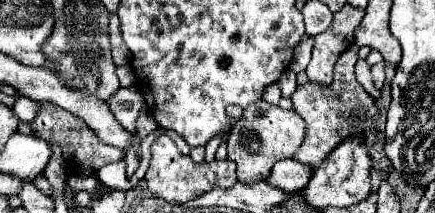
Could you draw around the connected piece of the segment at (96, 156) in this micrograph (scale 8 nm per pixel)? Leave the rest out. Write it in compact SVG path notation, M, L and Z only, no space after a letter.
M38 102L38 104L40 104L38 118L34 118L34 122L28 122L32 128L32 136L46 140L50 148L52 144L58 144L62 156L68 156L70 160L66 164L70 166L78 164L82 168L100 170L110 162L124 160L126 152L118 150L116 146L106 146L100 138L94 138L94 132L90 130L90 126L86 126L86 122L82 122L82 118L74 118L74 114L66 114L66 110L58 110L58 106L50 106L50 102Z

